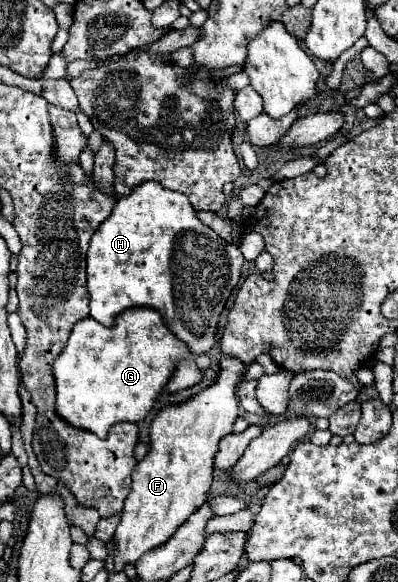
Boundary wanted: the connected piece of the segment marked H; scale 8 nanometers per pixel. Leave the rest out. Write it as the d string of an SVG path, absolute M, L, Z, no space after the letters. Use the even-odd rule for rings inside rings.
M144 182L126 198L118 198L110 218L102 222L102 226L94 232L88 248L88 292L90 292L90 316L104 324L114 326L114 320L128 308L152 308L162 314L164 324L182 340L190 356L182 358L164 386L164 392L180 392L202 382L204 372L196 366L194 356L206 354L216 344L218 334L218 320L232 290L238 286L242 276L244 256L240 248L232 242L218 238L210 228L206 228L194 208L190 206L188 198L180 192L166 190L158 186L158 182Z

